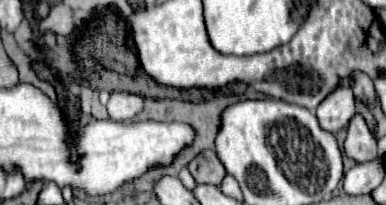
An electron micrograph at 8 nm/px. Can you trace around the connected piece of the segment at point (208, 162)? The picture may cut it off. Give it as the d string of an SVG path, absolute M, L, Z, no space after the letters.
M213 152L193 158L189 162L189 172L193 174L195 182L215 184L215 186L219 186L223 176L225 176L225 168L223 168L223 164L219 162L219 158Z

